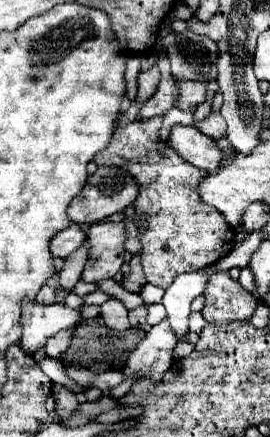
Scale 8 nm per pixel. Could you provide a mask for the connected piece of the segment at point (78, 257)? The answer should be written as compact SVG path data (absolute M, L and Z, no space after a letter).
M79 246L69 258L65 258L65 264L59 272L59 284L65 292L73 292L73 286L79 282L81 278L81 270L85 266L85 258L87 258L87 246Z

